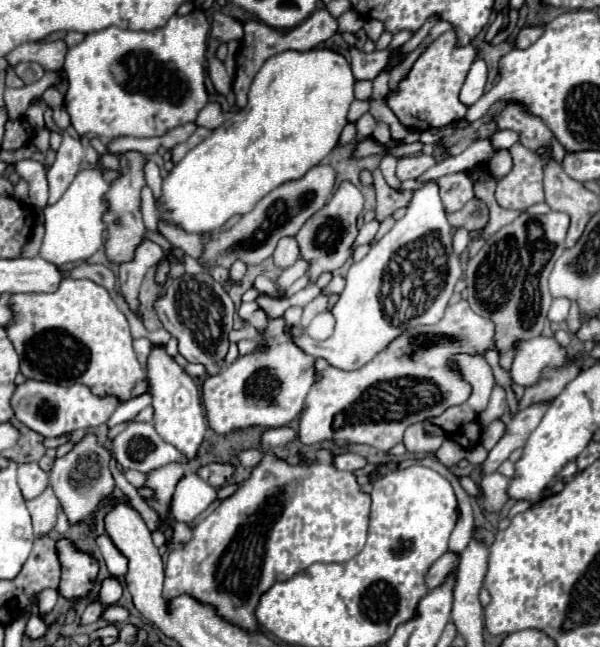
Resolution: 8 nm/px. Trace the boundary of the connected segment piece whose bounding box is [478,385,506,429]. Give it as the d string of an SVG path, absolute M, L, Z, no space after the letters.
M494 387L492 389L492 395L490 395L490 401L488 401L488 407L480 413L480 417L478 417L478 421L480 421L480 427L484 429L484 427L488 427L492 421L496 421L496 419L500 419L502 415L504 415L504 411L506 411L506 393L504 393L504 389L502 387Z

